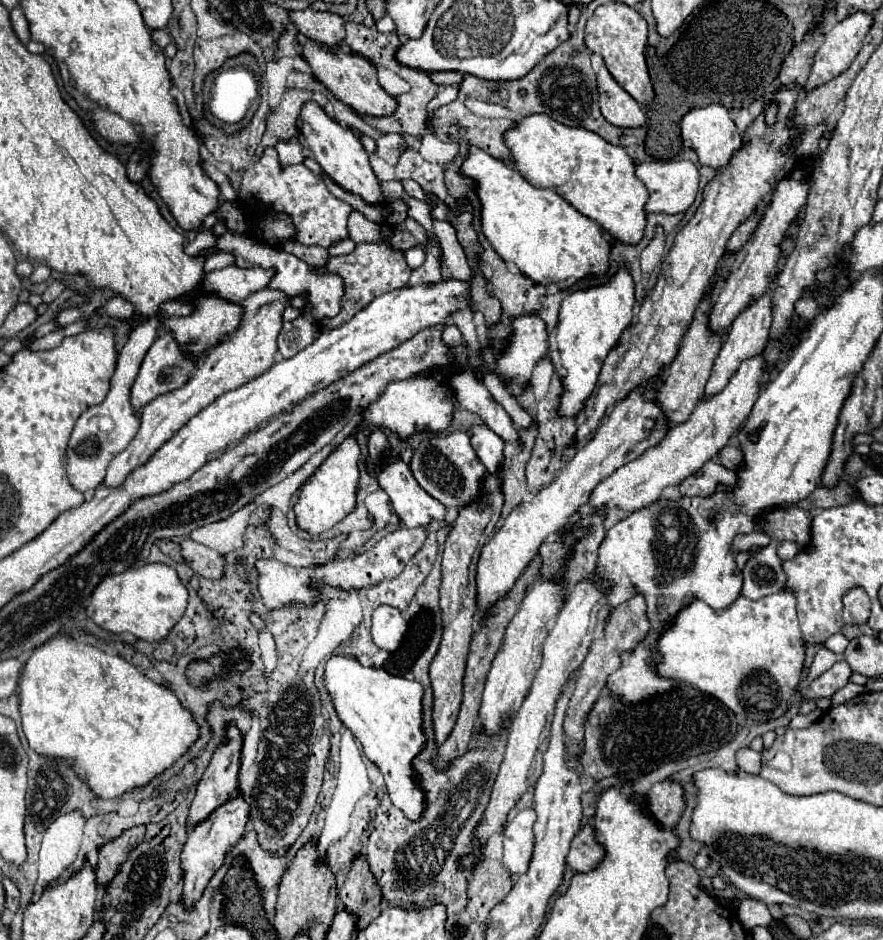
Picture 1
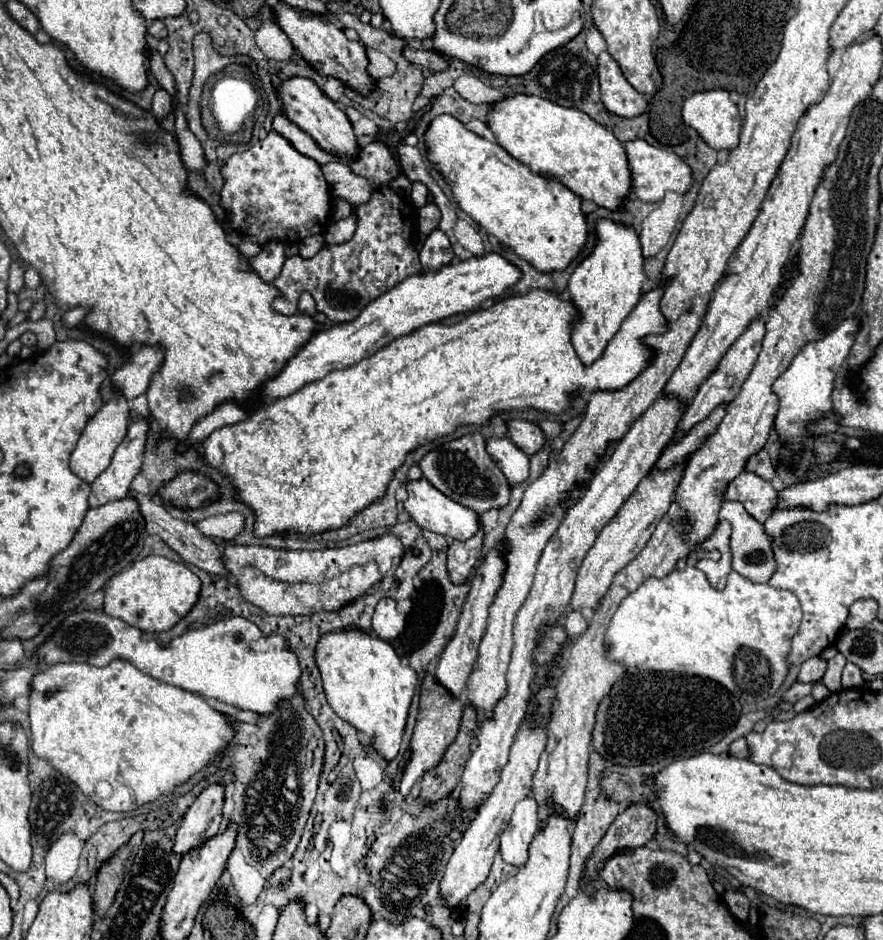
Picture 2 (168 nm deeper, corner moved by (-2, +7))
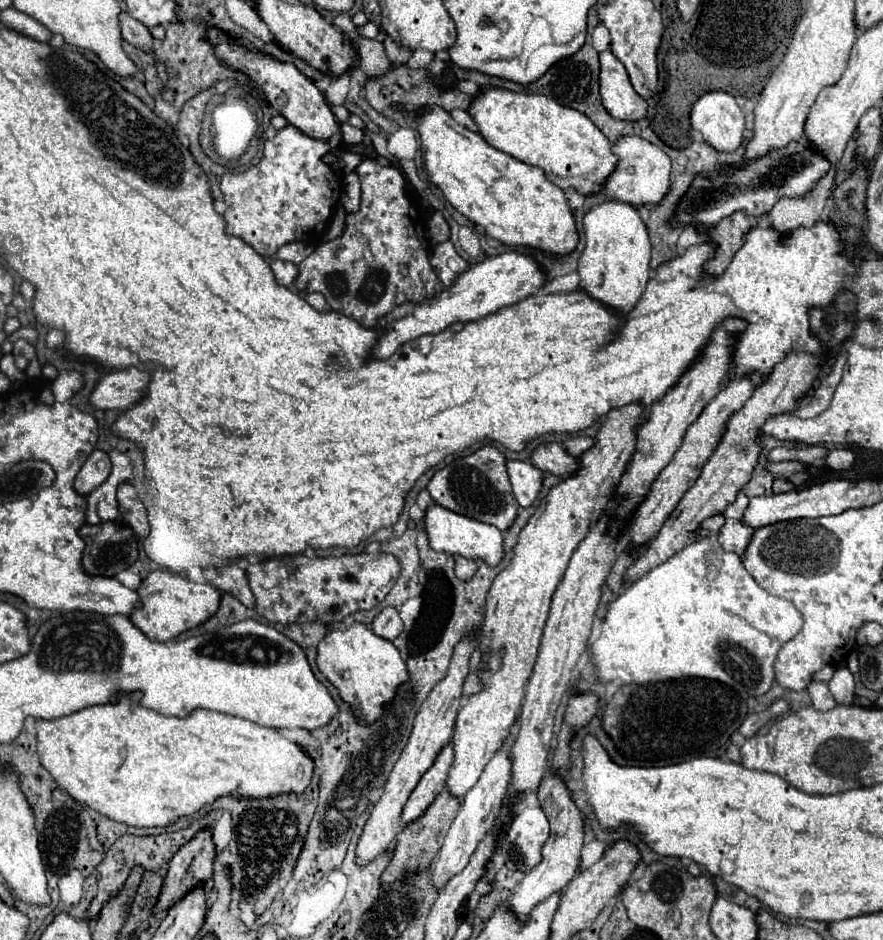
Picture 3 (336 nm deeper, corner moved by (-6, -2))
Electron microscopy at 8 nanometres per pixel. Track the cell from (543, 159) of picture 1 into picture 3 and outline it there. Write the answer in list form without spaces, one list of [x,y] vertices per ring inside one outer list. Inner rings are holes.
[[[484,88],[482,94],[474,98],[468,112],[490,146],[524,164],[542,168],[546,178],[562,190],[574,188],[582,196],[592,196],[604,188],[606,180],[616,170],[618,160],[610,140],[582,112],[564,108],[548,96]]]

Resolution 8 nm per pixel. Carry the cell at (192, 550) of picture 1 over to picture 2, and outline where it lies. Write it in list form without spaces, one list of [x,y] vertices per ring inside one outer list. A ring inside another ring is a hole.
[[[382,535],[380,539],[362,541],[356,545],[340,549],[322,549],[322,551],[284,551],[272,547],[248,547],[248,545],[226,545],[222,549],[226,569],[236,577],[242,597],[266,611],[268,615],[310,615],[316,611],[336,611],[346,603],[366,595],[366,591],[378,583],[394,565],[400,561],[404,547],[398,537]]]

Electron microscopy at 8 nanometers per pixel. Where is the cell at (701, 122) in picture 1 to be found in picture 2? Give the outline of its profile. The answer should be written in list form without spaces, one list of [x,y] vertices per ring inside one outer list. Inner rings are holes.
[[[724,89],[694,93],[684,101],[682,117],[716,151],[730,151],[740,139],[742,119]]]

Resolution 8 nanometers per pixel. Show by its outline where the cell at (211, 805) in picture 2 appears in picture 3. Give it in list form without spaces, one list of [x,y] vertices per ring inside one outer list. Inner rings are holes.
[[[200,830],[190,842],[186,842],[170,860],[164,878],[164,892],[160,894],[160,912],[168,910],[176,900],[180,900],[194,886],[212,878],[214,872],[216,846],[212,842],[210,830]]]

